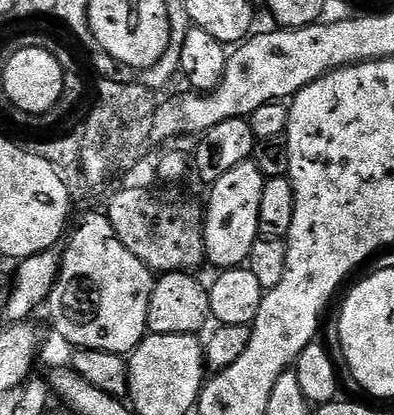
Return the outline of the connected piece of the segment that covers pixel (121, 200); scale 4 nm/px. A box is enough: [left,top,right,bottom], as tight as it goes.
[108,190,206,275]

